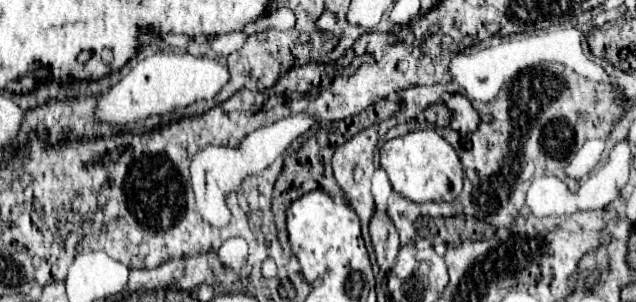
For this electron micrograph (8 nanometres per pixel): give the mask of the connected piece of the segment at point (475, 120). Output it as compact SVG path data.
M452 94L446 102L450 114L452 114L452 128L456 132L474 132L480 124L478 112L472 108L470 100L462 94Z

